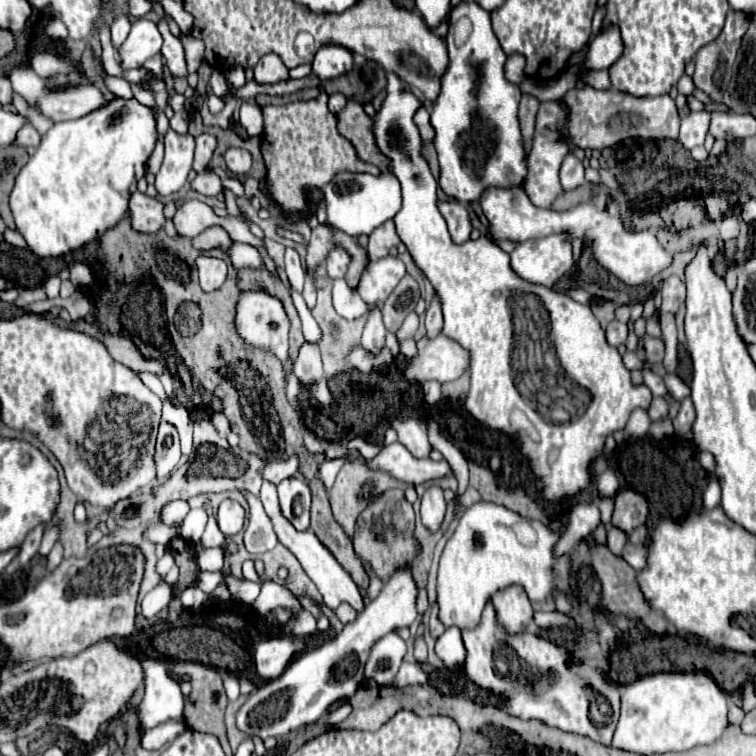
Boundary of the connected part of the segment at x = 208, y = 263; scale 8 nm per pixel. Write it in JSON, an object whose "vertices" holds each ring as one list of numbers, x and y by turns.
{"vertices":[[198,256,196,266,198,266,198,272,200,272,200,286,206,292,214,292,226,282,228,266,226,266,224,260,212,258,212,256]]}

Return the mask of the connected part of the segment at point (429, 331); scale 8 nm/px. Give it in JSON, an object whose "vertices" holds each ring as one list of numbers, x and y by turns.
{"vertices":[[434,296,432,304,426,310,426,338,428,340,436,338,440,334,440,330,442,330,442,312,440,312,440,302]]}

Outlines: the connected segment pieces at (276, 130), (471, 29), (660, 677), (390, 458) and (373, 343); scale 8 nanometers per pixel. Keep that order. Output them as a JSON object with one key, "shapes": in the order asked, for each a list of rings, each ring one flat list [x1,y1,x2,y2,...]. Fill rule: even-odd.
{"shapes":[[[320,94,308,102,290,102,286,106,264,106,264,138,262,138,262,154,268,168,268,192,272,200,282,206,286,212,306,212,308,210,308,196,310,190,326,186,336,174,340,172,354,172,354,174,374,174,380,176,380,168,358,160,356,150,352,144,342,138,336,130,336,116,326,106,328,96]],[[460,2,458,6,452,8,446,44,448,44,448,68,442,76,442,90,430,110,430,124,434,128,434,148,438,152,440,162,440,188,444,190,446,196,470,206,474,202,480,202,486,188,496,186,508,190,522,186,526,182,528,160,524,150,522,128,518,122,518,104,522,98,522,90,520,86,506,80,504,64,508,56,502,52,502,46,494,36,490,12,486,12,478,4],[460,20,468,22,466,36,456,36]],[[658,672,654,676,642,676,642,680,636,680,634,684,622,686,622,712,612,746,636,754,682,752,700,744,716,742,726,726,726,694,718,688,718,684,714,684,714,680,710,680,710,676,704,672]],[[394,442,374,458,368,460,374,468,384,468,384,472,390,472,396,480,408,482,408,484,422,484,426,480,442,478,450,472,450,466,446,460,432,462,432,460,418,460,414,458,400,442]],[[370,310,368,322,364,326,364,334,362,334,362,348,370,354,378,354,384,344,386,344,386,326,382,322,382,314,378,310]]]}

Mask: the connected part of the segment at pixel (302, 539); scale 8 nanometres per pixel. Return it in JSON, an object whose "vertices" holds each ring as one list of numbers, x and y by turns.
{"vertices":[[262,482,262,490,260,490,260,500,262,500,262,506,264,510,268,512,268,516,272,518,272,524,274,524,274,530,276,530,276,536,278,540,298,558,298,562,302,564,304,572,310,576,310,580,318,586,322,598,324,598,324,604,328,606,328,600,330,600,330,609,335,610,340,602,346,602,356,608,358,612,364,612,364,602,362,602,362,594,358,590,358,586,354,584,352,576,338,564,338,560,332,556,332,552,314,536,312,530,306,530,306,532,298,532,294,530,294,526,282,516,280,512,280,506,278,506,278,496,276,496,276,486,270,484,270,482]]}

